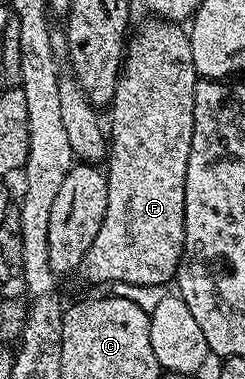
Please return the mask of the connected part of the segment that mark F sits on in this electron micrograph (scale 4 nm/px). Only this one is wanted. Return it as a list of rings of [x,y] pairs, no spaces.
[[[151,22],[151,26],[136,31],[131,42],[129,39],[124,69],[118,75],[118,87],[108,110],[108,208],[80,267],[80,274],[90,282],[166,286],[175,281],[182,262],[184,180],[188,176],[188,152],[192,152],[194,93],[200,79],[192,64],[189,33],[177,22]]]

